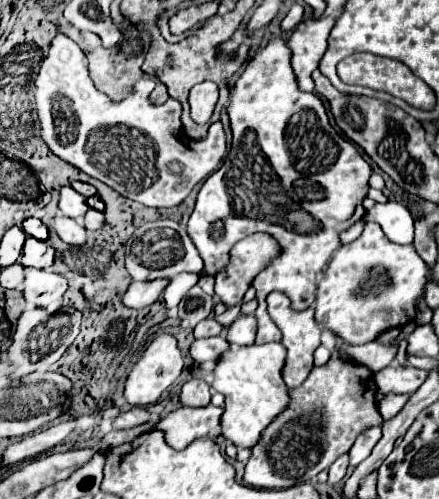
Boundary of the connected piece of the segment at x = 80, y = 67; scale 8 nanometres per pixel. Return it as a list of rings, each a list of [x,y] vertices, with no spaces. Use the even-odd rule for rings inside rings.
[[[57,34],[49,46],[47,56],[41,62],[41,68],[33,80],[35,84],[35,104],[37,104],[37,118],[41,124],[41,138],[47,148],[71,166],[79,166],[81,172],[105,182],[121,196],[129,200],[141,202],[151,208],[173,208],[179,206],[193,190],[197,182],[207,178],[215,172],[221,164],[225,154],[225,132],[221,122],[209,126],[209,132],[203,140],[191,140],[185,136],[181,126],[182,105],[179,101],[169,98],[163,105],[155,105],[149,99],[154,88],[153,79],[140,80],[134,86],[127,98],[113,104],[105,94],[101,94],[89,74],[87,74],[87,58],[79,52],[79,46],[73,44],[67,36]]]

